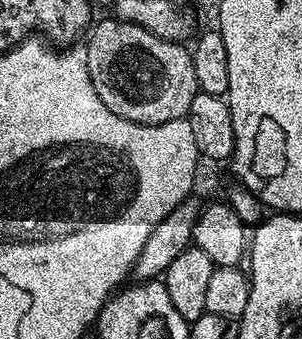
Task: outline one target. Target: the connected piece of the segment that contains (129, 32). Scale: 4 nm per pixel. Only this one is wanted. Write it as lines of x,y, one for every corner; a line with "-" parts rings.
109,20
102,21
99,25
97,22
89,30
90,42
85,42
84,45
88,75
92,79
96,95
100,95
100,103
104,103
108,111
141,125
159,125
183,120
189,114
192,99
200,91
196,83
196,71
192,67
190,49
177,41
160,39
152,35
152,31
144,31
144,27
138,27
127,21

